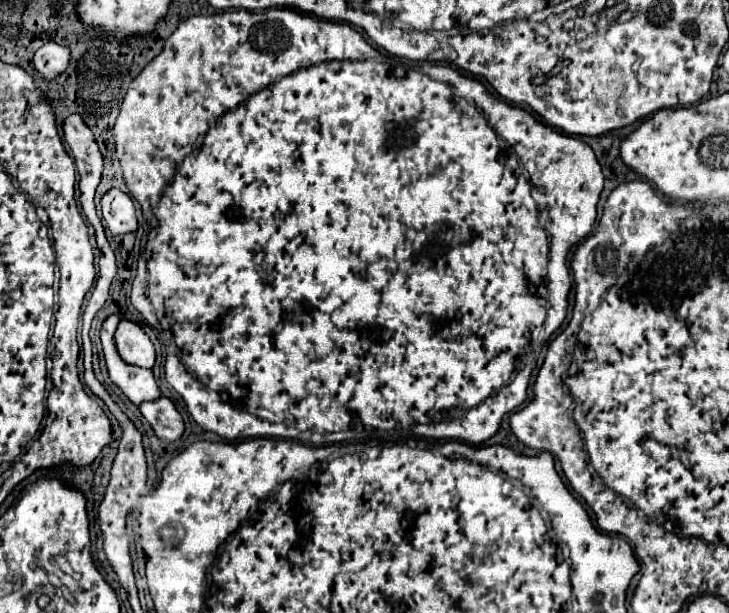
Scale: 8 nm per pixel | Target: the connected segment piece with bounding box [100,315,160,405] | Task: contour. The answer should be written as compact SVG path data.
M110 315L104 321L102 331L100 331L104 357L106 357L106 365L108 365L108 375L134 405L140 405L144 401L154 401L160 397L160 389L154 381L152 371L142 369L142 367L130 367L118 355L118 349L114 343L114 331L116 331L118 323L120 323L120 317Z

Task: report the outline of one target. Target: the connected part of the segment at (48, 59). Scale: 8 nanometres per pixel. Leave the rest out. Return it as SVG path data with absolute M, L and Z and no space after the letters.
M58 43L42 45L34 55L34 67L46 81L52 81L62 71L66 71L68 61L70 61L70 49Z

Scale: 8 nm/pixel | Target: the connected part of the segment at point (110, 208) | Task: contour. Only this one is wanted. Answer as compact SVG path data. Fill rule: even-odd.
M110 189L102 197L102 215L114 237L126 235L126 233L136 233L136 229L138 229L134 203L120 189Z

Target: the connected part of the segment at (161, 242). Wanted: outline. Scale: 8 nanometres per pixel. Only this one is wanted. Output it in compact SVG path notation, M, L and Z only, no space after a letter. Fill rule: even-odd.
M270 9L260 13L224 11L216 15L196 15L182 21L178 29L168 37L162 53L132 81L124 103L120 105L120 115L114 127L116 155L124 171L128 193L140 203L147 221L151 219L154 209L154 221L146 243L148 259L142 253L138 259L130 302L152 329L164 330L162 323L158 323L158 315L166 317L166 323L170 325L167 332L172 333L176 349L175 353L168 353L166 356L165 379L176 391L180 389L178 393L186 401L188 413L202 429L212 431L224 439L248 439L256 437L258 433L256 421L266 419L270 423L282 423L286 427L298 429L298 441L302 443L324 445L324 435L332 435L334 431L348 433L348 439L356 439L356 427L384 431L410 429L418 423L430 423L426 427L410 429L408 435L456 439L470 445L480 445L498 431L500 421L506 413L526 401L526 389L532 369L520 369L514 381L508 383L508 379L516 369L516 361L538 339L542 325L546 323L544 331L546 335L552 335L566 319L568 295L572 287L566 257L572 245L580 243L592 233L596 221L596 205L604 187L604 175L594 151L584 141L566 137L564 133L540 123L526 109L494 97L480 81L470 79L460 71L458 73L453 67L427 62L417 66L409 69L399 61L389 63L356 29L352 29L352 25L346 23L322 21L294 9ZM544 279L550 303L548 317L546 299L540 295ZM456 409L470 411L464 411L454 421L434 423L448 419L448 415L452 415Z

